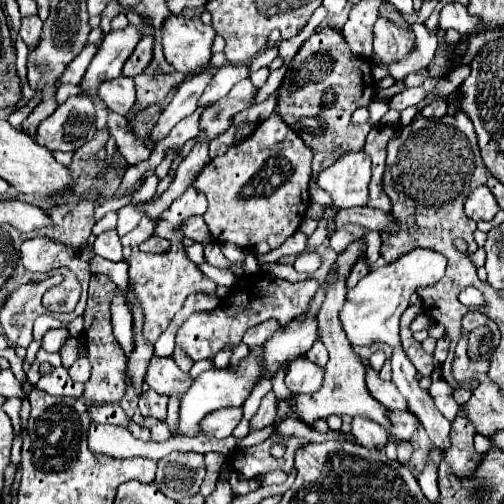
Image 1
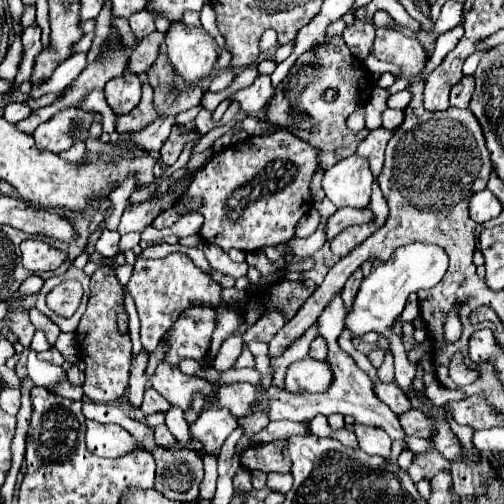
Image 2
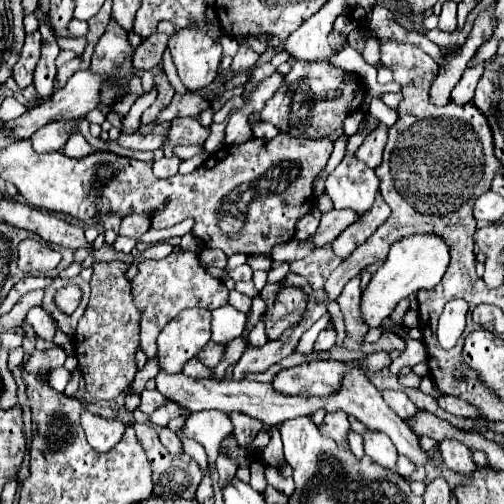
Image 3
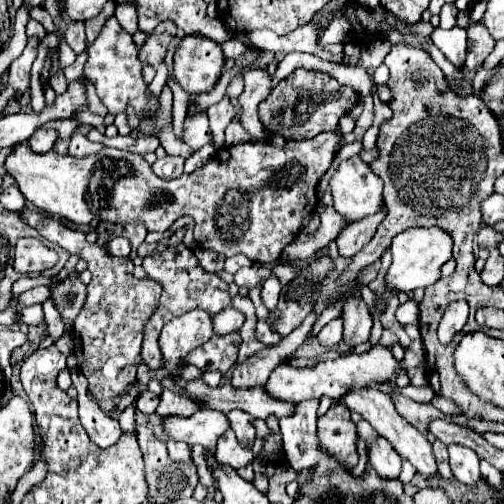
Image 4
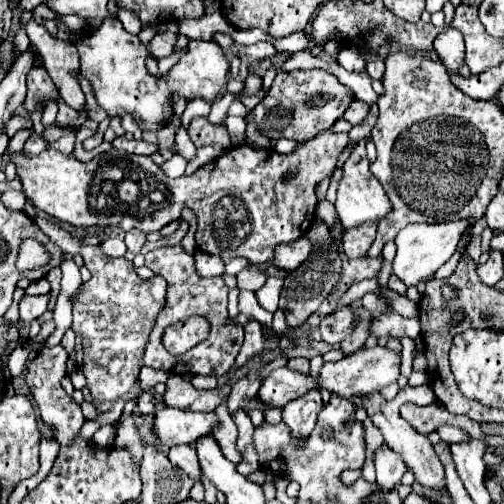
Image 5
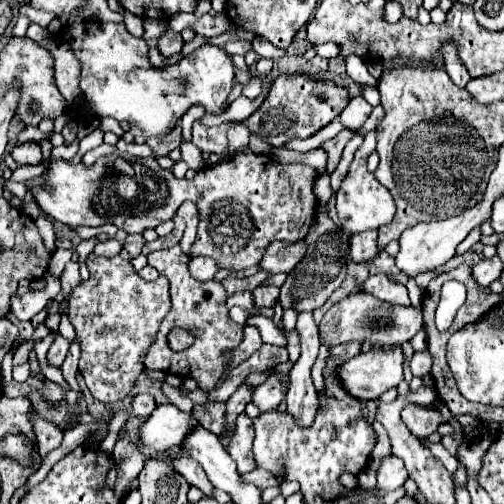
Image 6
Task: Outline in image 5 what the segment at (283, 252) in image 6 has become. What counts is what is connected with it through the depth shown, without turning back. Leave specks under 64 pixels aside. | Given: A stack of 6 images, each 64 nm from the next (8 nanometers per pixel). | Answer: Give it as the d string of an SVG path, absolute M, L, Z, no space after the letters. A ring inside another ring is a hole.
M302 236L300 240L294 240L294 242L288 242L288 244L280 244L276 248L276 256L274 256L272 264L278 266L278 268L294 270L308 258L310 252L312 252L312 242L306 236Z

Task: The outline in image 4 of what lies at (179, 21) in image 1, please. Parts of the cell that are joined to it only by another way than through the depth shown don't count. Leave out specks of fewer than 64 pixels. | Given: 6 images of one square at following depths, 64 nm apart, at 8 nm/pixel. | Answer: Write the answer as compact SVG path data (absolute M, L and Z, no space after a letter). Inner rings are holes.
M184 36L174 52L174 80L188 92L200 94L214 88L222 74L222 48L202 36Z

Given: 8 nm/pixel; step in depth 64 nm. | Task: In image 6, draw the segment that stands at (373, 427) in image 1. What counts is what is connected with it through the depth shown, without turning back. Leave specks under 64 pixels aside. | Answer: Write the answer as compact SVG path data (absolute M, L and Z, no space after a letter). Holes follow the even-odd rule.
M394 454L386 456L380 462L380 468L378 468L378 488L380 490L396 490L406 482L406 478L408 478L408 472L404 468L404 462L396 458Z

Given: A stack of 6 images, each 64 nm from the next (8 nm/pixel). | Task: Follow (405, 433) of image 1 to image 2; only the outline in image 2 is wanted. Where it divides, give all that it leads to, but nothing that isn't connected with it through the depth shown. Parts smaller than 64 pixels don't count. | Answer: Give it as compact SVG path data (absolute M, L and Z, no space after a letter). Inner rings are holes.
M408 410L408 412L404 412L404 416L398 416L398 420L408 436L420 436L420 438L432 436L432 432L430 432L432 422L418 410Z

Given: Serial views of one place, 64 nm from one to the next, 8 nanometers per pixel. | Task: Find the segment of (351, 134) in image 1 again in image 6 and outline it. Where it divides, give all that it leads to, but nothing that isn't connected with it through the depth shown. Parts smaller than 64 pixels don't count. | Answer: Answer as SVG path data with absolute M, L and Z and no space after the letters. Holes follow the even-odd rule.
M280 74L270 88L270 94L264 98L260 108L248 116L242 124L248 126L248 130L262 140L266 140L270 146L280 148L284 142L292 138L310 138L320 128L330 124L348 104L350 94L346 88L334 84L332 80L314 80L308 74ZM290 126L302 126L302 128L290 128Z

